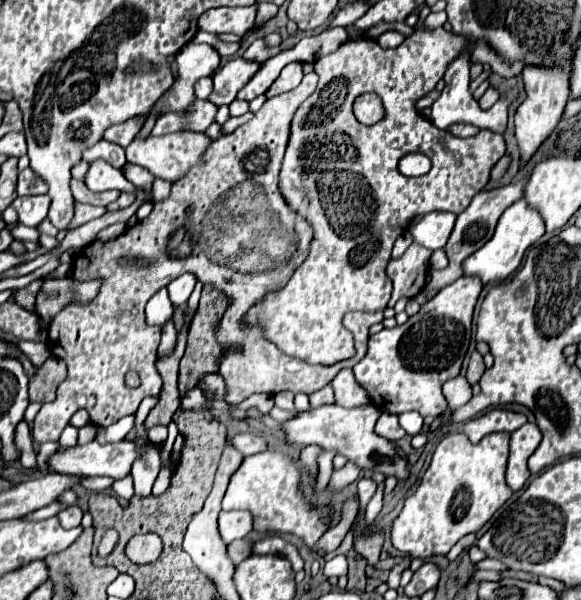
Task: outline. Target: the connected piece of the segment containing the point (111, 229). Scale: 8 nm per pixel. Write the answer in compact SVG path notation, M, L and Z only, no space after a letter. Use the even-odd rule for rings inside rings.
M116 223L113 225L110 225L104 229L102 229L98 235L97 239L106 242L109 240L113 240L120 236L126 229L126 224L125 223Z

